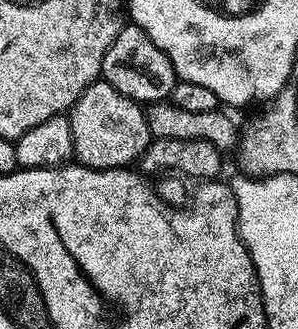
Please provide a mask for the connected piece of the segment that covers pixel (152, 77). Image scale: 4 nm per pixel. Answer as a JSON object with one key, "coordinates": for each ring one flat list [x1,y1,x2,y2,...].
{"coordinates":[[126,23,119,30,115,42,107,46,107,54,103,54,103,66,101,67,101,79,105,80,119,94,127,94,127,98,148,106,158,102,165,102,172,97,173,87,179,83,177,71,173,69,173,63,151,42,151,38,137,24]]}

